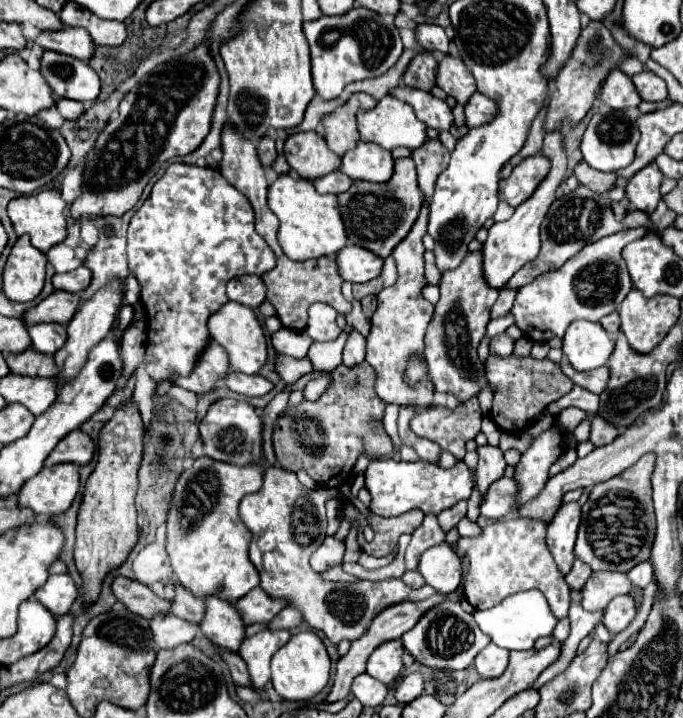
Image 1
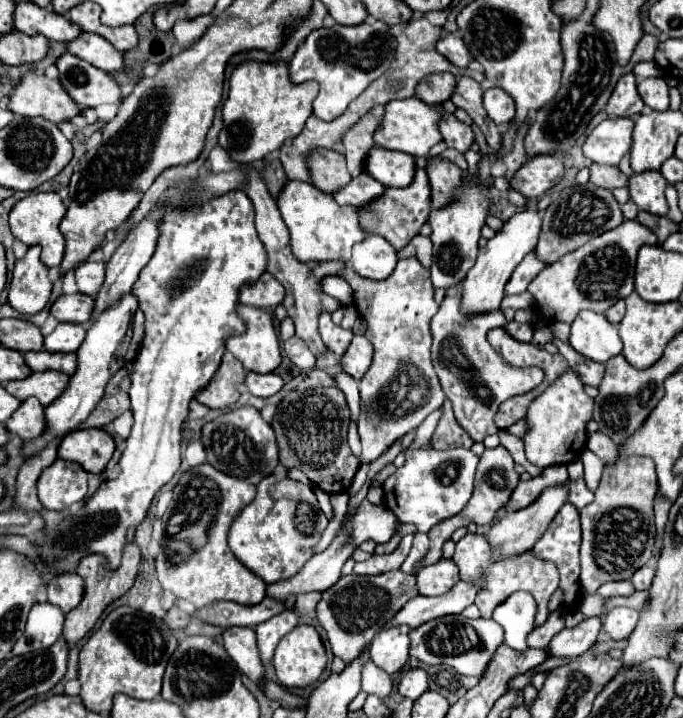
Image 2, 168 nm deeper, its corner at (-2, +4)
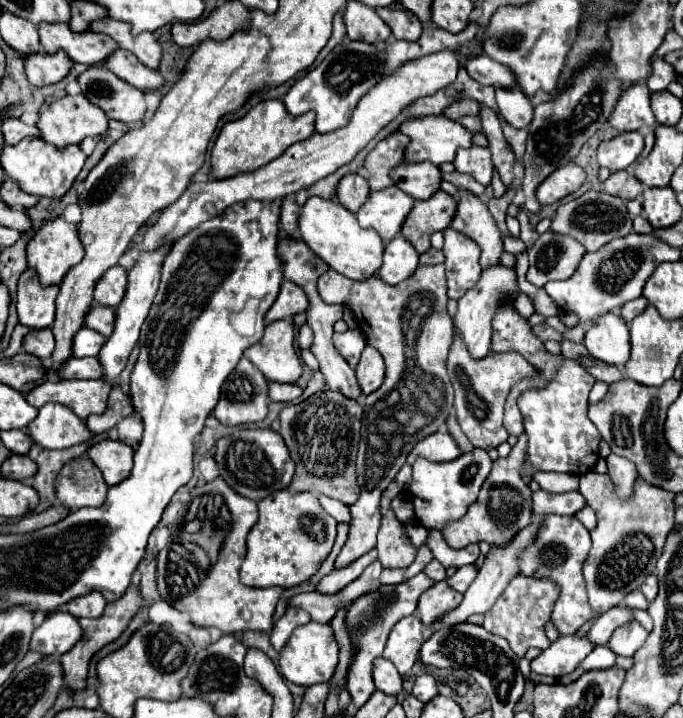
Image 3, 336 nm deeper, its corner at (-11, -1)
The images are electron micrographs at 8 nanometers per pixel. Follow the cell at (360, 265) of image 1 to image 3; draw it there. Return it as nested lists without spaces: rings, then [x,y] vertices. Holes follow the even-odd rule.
[[[396,236],[386,244],[384,264],[378,270],[378,276],[388,284],[398,284],[416,272],[418,258],[420,254],[416,248],[404,236]]]

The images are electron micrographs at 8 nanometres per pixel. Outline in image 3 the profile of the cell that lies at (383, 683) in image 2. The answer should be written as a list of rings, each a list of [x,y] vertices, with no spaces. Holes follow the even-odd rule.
[[[380,656],[374,660],[374,684],[384,694],[398,694],[402,690],[402,676],[390,660]]]

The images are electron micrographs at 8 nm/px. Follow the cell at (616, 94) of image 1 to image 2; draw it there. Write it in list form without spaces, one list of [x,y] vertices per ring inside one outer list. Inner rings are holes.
[[[627,73],[615,85],[615,89],[607,101],[605,111],[609,117],[631,117],[635,113],[641,113],[643,107],[645,107],[645,103],[637,93],[635,75]]]

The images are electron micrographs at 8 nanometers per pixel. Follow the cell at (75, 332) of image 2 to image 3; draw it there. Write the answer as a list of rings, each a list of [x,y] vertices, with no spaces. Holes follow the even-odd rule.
[[[82,328],[76,338],[74,338],[74,346],[72,346],[72,356],[76,358],[84,358],[84,356],[98,356],[100,348],[104,346],[106,338],[102,334],[98,334],[96,330],[90,328]]]

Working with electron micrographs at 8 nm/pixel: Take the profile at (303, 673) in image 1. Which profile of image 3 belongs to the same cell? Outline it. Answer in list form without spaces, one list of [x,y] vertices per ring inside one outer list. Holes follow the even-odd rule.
[[[308,622],[300,628],[296,628],[286,642],[286,646],[280,652],[280,674],[300,686],[312,686],[320,682],[328,682],[338,666],[338,642],[334,638],[334,630],[330,624],[320,624],[320,622]]]

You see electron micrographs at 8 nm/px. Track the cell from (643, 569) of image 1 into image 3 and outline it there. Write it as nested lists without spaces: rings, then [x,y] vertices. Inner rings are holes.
[[[650,574],[650,576],[644,580],[644,584],[640,586],[640,592],[646,596],[648,602],[652,602],[652,600],[656,598],[656,594],[658,594],[658,580],[656,580],[654,574]]]

